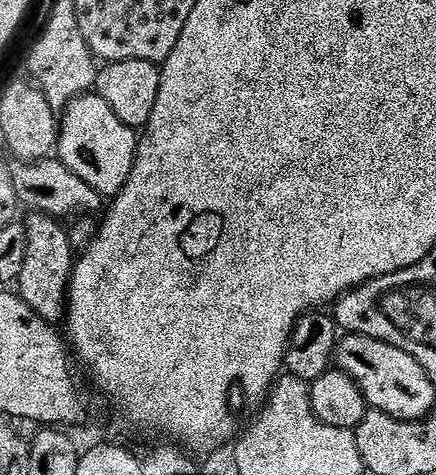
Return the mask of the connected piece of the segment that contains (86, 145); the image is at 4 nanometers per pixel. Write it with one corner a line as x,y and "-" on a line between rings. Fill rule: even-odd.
99,93
82,94
62,111
57,157
98,194
114,196
121,192
121,188
125,188
129,172
133,172
135,154
138,150
139,138
136,131
117,120
117,112
113,112
113,108
105,104

